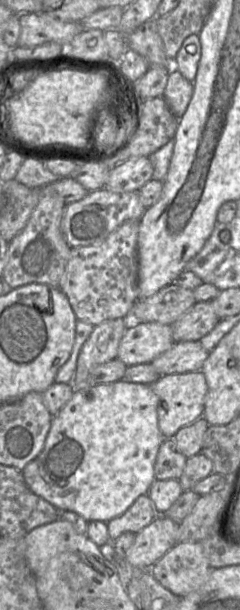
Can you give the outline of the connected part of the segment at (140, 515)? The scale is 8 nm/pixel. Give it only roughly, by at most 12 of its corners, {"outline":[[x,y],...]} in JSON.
{"outline":[[142,495],[124,514],[107,522],[109,537],[137,534],[157,516]]}

